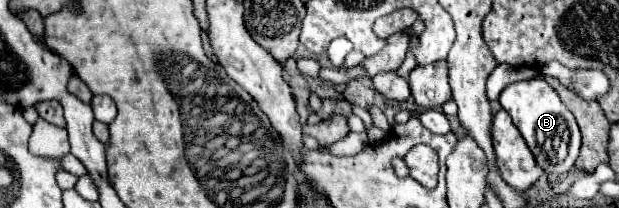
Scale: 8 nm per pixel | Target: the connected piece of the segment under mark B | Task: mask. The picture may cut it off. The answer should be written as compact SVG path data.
M543 77L507 85L499 95L499 103L511 115L513 125L523 135L527 147L531 149L537 165L545 171L545 175L567 175L573 169L573 163L579 157L581 133L571 111L561 103L557 91L549 87Z

